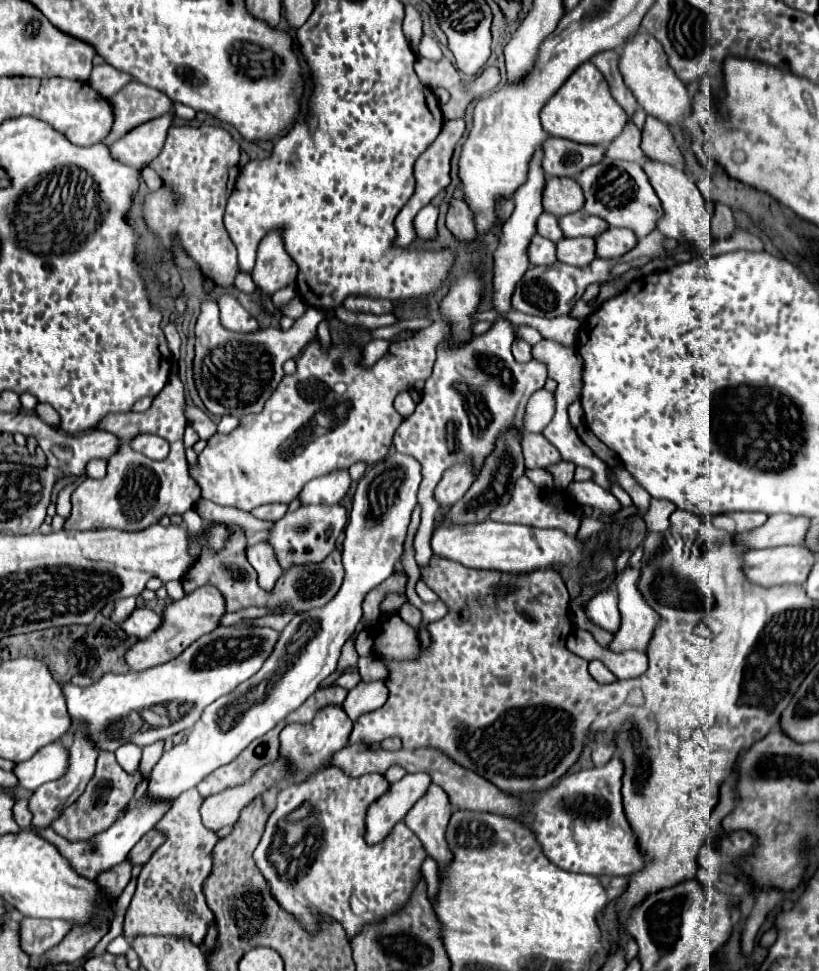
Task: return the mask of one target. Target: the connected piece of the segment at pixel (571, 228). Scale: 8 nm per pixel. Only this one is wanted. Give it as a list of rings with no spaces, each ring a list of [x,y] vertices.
[[[584,211],[568,213],[564,217],[558,217],[558,225],[564,233],[564,237],[596,237],[602,231],[608,229],[608,223],[604,223],[600,217],[592,217]]]

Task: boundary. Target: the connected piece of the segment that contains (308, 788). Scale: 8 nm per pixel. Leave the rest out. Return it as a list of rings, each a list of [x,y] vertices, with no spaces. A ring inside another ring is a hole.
[[[328,767],[312,775],[308,781],[292,783],[278,791],[278,805],[266,823],[262,841],[254,851],[254,861],[258,869],[264,873],[266,881],[270,883],[276,901],[288,913],[296,915],[310,933],[318,931],[318,917],[322,913],[340,921],[348,937],[354,937],[366,923],[380,921],[388,913],[396,913],[408,901],[420,877],[420,865],[426,859],[426,851],[420,839],[404,825],[404,821],[400,821],[392,831],[392,837],[384,839],[378,845],[364,843],[366,809],[386,791],[388,785],[390,783],[384,779],[384,775],[378,773],[368,773],[354,779],[344,775],[340,769]],[[352,895],[356,895],[366,905],[364,917],[356,917],[352,913],[350,909]]]

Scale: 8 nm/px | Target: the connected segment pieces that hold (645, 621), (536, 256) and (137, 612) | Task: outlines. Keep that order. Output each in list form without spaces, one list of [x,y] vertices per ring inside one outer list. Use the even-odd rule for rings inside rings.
[[[624,567],[614,581],[618,593],[618,611],[620,611],[620,627],[612,633],[612,641],[608,645],[610,651],[646,651],[648,641],[652,637],[654,627],[658,625],[658,615],[654,609],[648,609],[640,591],[636,589],[638,569]]]
[[[534,235],[528,245],[528,263],[530,265],[556,263],[556,245],[540,235]]]
[[[136,607],[124,623],[120,623],[120,629],[130,635],[130,637],[136,637],[136,639],[144,639],[148,637],[154,629],[158,629],[162,623],[162,617],[146,607]]]

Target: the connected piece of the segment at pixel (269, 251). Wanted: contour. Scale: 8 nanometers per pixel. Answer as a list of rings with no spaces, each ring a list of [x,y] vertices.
[[[280,229],[268,231],[262,237],[256,251],[256,265],[252,269],[252,279],[266,297],[294,283],[296,263],[284,249],[284,239]]]

